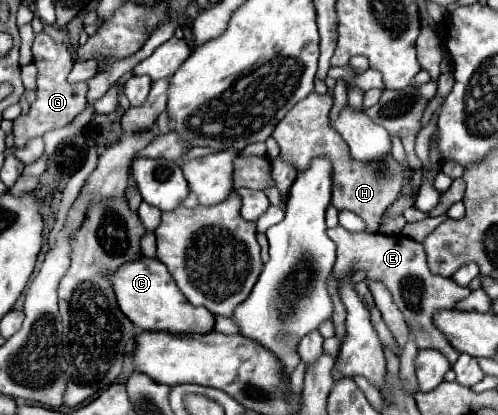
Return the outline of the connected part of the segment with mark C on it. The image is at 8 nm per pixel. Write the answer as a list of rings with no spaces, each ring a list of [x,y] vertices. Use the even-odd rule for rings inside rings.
[[[139,258],[123,264],[111,276],[113,290],[121,312],[139,328],[147,332],[163,330],[171,334],[209,334],[215,326],[215,314],[201,306],[193,306],[173,282],[167,266],[153,258]]]

